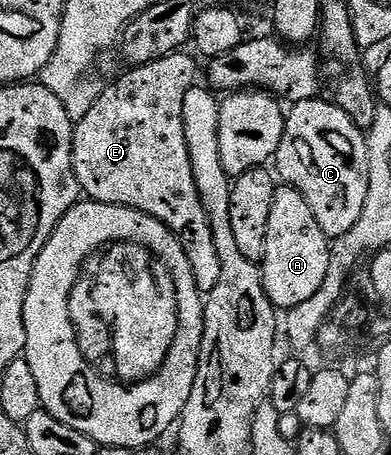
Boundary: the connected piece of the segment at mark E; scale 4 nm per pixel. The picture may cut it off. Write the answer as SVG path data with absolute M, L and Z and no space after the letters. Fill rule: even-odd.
M184 51L172 56L153 60L150 64L133 66L126 76L121 76L113 85L102 91L101 97L87 110L82 120L76 121L73 129L73 169L82 193L88 199L104 204L138 208L143 214L159 218L183 242L191 268L195 270L195 282L203 294L215 290L219 282L219 250L211 230L207 210L201 201L192 170L183 122L183 102L189 89L194 87L197 64Z

